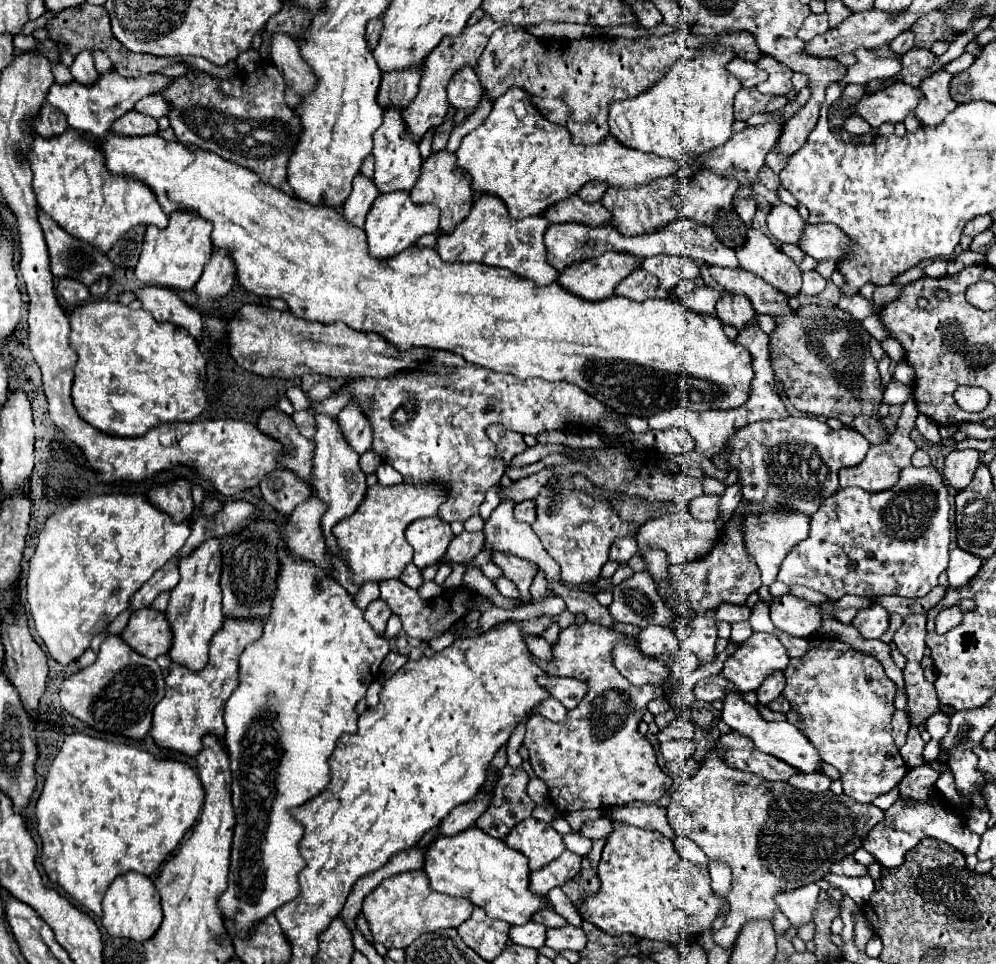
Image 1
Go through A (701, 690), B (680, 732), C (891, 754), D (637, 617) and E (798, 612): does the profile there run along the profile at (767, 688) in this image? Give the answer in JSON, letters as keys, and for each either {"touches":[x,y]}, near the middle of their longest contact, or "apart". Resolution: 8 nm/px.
{"A":"apart","B":"apart","C":{"touches":[784,682]},"D":"apart","E":"apart"}

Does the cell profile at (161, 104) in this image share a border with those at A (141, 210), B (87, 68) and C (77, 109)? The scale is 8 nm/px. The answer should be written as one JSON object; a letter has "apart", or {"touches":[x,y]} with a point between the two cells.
{"A":"apart","B":"apart","C":{"touches":[145,96]}}

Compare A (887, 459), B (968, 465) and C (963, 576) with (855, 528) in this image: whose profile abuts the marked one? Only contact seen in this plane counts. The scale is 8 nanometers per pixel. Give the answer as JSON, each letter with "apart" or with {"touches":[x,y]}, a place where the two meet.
{"A":{"touches":[876,491]},"B":{"touches":[945,479]},"C":{"touches":[948,560]}}

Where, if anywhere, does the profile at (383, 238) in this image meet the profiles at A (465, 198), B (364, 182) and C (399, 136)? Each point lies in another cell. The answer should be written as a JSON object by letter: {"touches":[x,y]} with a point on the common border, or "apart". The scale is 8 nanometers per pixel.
{"A":{"touches":[431,203]},"B":{"touches":[369,210]},"C":{"touches":[396,190]}}

